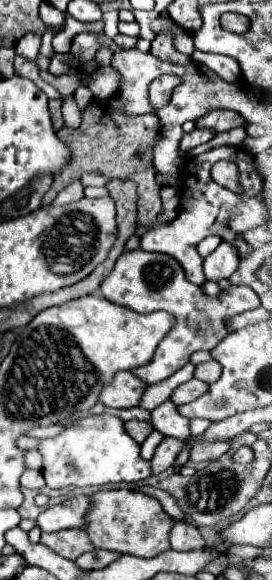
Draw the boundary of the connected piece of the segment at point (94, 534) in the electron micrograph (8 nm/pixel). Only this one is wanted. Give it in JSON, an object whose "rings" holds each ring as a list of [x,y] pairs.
{"rings":[[[101,490],[91,496],[91,506],[85,514],[83,530],[96,549],[115,550],[139,558],[151,558],[169,550],[169,530],[173,518],[165,514],[161,504],[133,490]]]}

